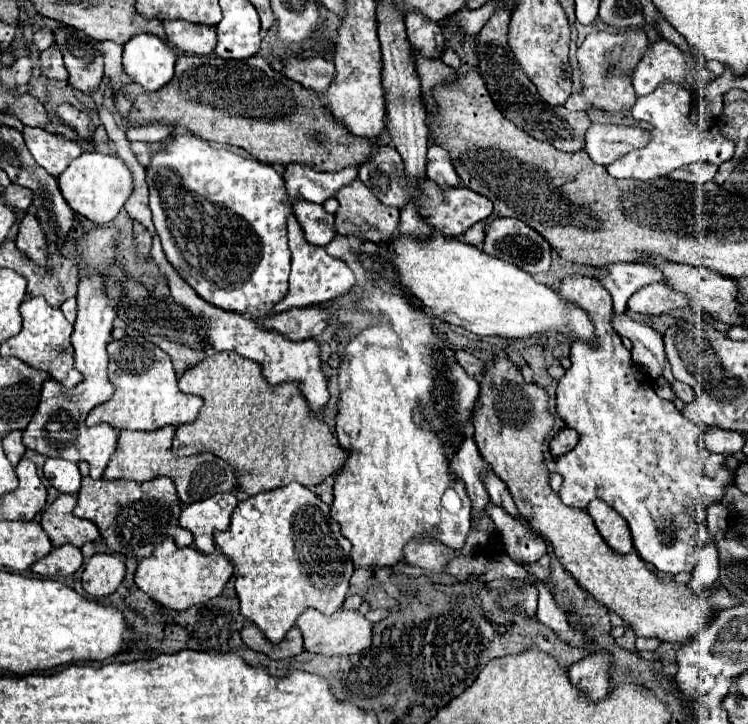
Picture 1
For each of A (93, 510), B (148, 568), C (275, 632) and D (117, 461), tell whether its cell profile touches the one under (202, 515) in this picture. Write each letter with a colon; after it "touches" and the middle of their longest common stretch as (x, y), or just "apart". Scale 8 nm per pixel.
A: touches (185, 527)
B: touches (204, 552)
C: touches (226, 528)
D: touches (209, 497)

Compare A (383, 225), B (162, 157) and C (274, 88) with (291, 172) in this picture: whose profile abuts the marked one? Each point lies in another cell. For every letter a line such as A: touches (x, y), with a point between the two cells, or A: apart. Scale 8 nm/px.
A: touches (344, 186)
B: touches (286, 189)
C: touches (321, 170)

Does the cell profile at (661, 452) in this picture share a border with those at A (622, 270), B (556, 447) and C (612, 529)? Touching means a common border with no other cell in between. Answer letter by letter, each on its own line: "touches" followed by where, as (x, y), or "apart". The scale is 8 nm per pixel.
A: touches (608, 292)
B: touches (575, 445)
C: touches (618, 513)

